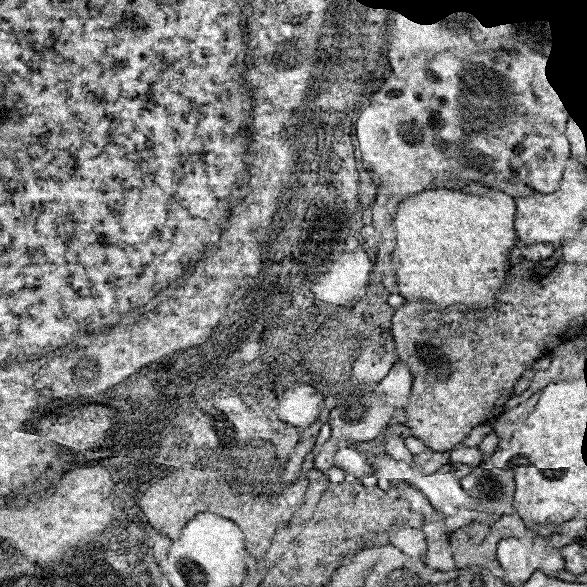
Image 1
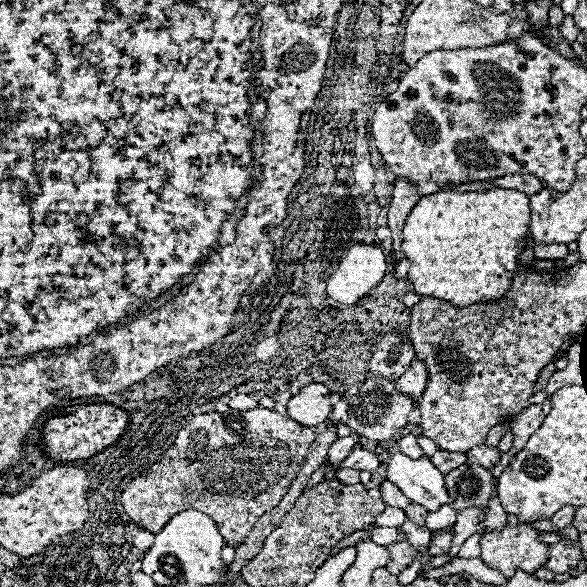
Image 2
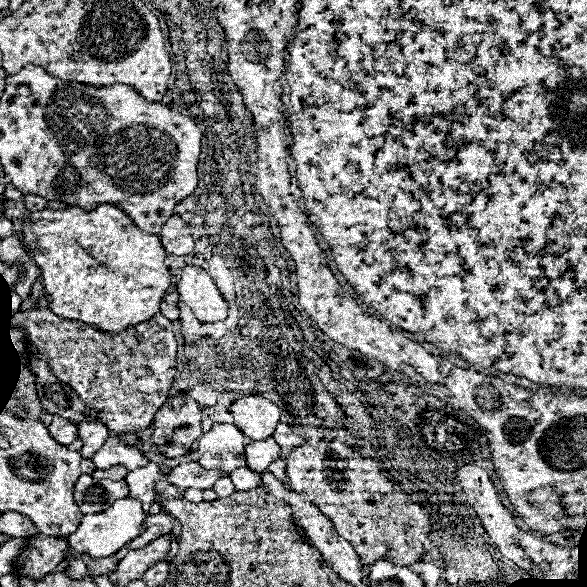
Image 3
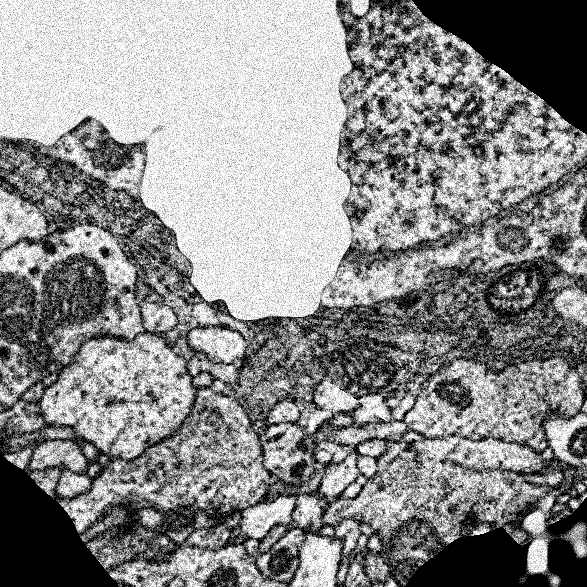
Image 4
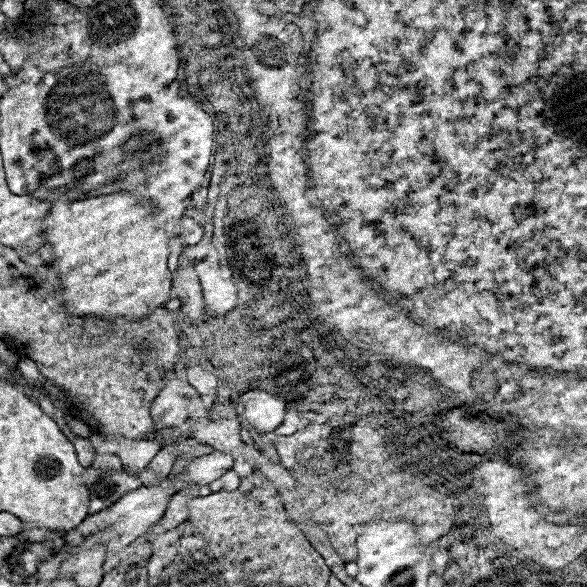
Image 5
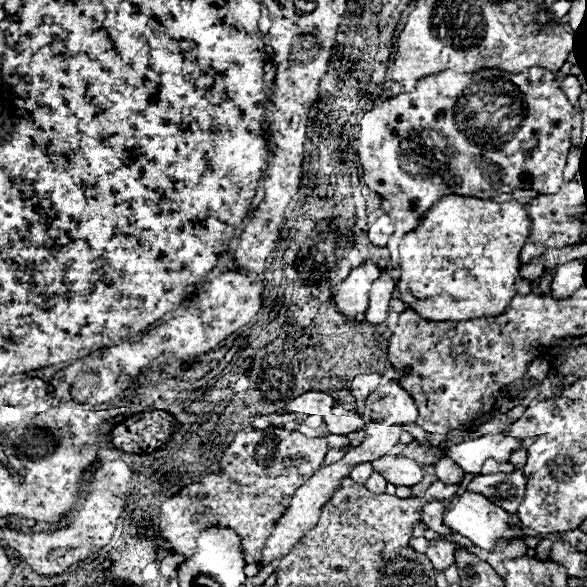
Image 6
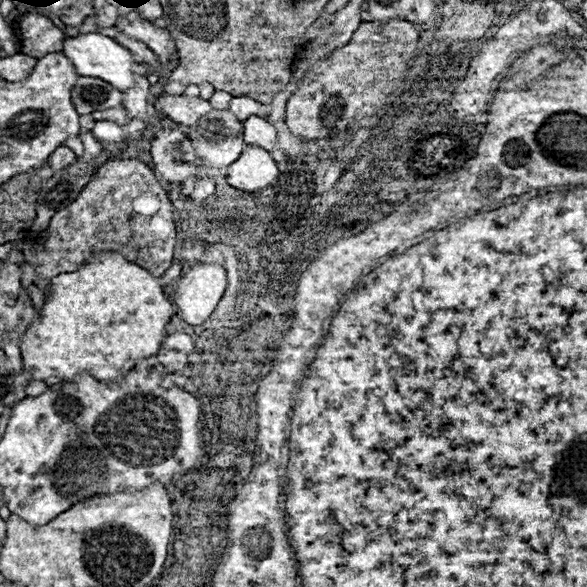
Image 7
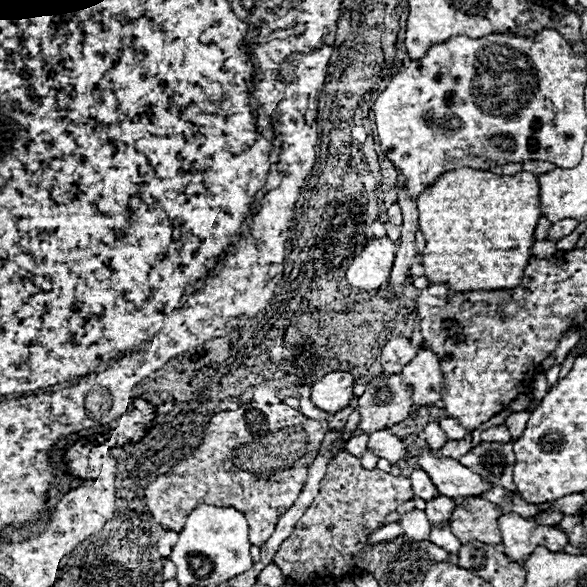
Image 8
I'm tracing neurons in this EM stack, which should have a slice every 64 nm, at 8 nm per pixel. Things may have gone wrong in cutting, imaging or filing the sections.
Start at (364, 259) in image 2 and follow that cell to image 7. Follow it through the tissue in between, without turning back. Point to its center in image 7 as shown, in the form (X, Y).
(196, 291)

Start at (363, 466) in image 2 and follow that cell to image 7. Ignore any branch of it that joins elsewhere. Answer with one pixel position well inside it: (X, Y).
(181, 109)

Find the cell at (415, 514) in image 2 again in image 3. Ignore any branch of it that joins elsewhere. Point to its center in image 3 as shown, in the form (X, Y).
(155, 577)

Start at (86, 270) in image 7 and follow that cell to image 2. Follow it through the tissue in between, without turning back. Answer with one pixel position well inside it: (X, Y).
(462, 247)

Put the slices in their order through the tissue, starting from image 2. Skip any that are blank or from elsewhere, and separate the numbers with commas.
2, 1, 8, 5, 6, 4, 3, 7

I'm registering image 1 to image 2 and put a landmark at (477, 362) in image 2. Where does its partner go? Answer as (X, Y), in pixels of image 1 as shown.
(461, 361)

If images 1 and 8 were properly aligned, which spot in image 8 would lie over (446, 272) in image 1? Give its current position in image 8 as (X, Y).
(469, 250)

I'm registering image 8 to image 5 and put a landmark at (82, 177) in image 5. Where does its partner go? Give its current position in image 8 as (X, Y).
(507, 153)

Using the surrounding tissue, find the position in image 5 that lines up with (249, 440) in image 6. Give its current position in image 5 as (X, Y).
(355, 439)

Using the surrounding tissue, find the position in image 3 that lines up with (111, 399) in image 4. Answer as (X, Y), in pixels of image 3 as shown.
(91, 258)

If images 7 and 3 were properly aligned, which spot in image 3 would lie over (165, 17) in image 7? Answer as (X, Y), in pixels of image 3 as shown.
(168, 572)

